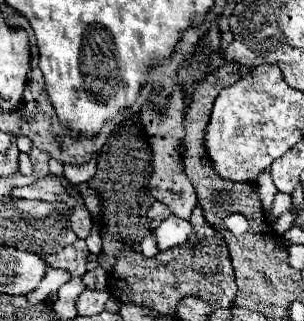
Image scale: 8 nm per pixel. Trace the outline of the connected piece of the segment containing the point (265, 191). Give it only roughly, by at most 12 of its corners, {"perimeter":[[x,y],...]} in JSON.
{"perimeter":[[269,171],[259,173],[257,185],[263,209],[269,209],[275,185]]}

